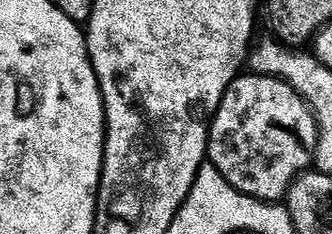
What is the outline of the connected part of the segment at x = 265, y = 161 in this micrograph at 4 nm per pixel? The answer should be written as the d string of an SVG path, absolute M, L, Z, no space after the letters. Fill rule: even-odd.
M241 74L226 90L222 102L212 117L208 129L207 163L213 164L242 194L253 196L256 200L280 202L287 197L288 188L303 173L313 167L316 144L316 122L307 103L301 99L279 76L260 76Z

